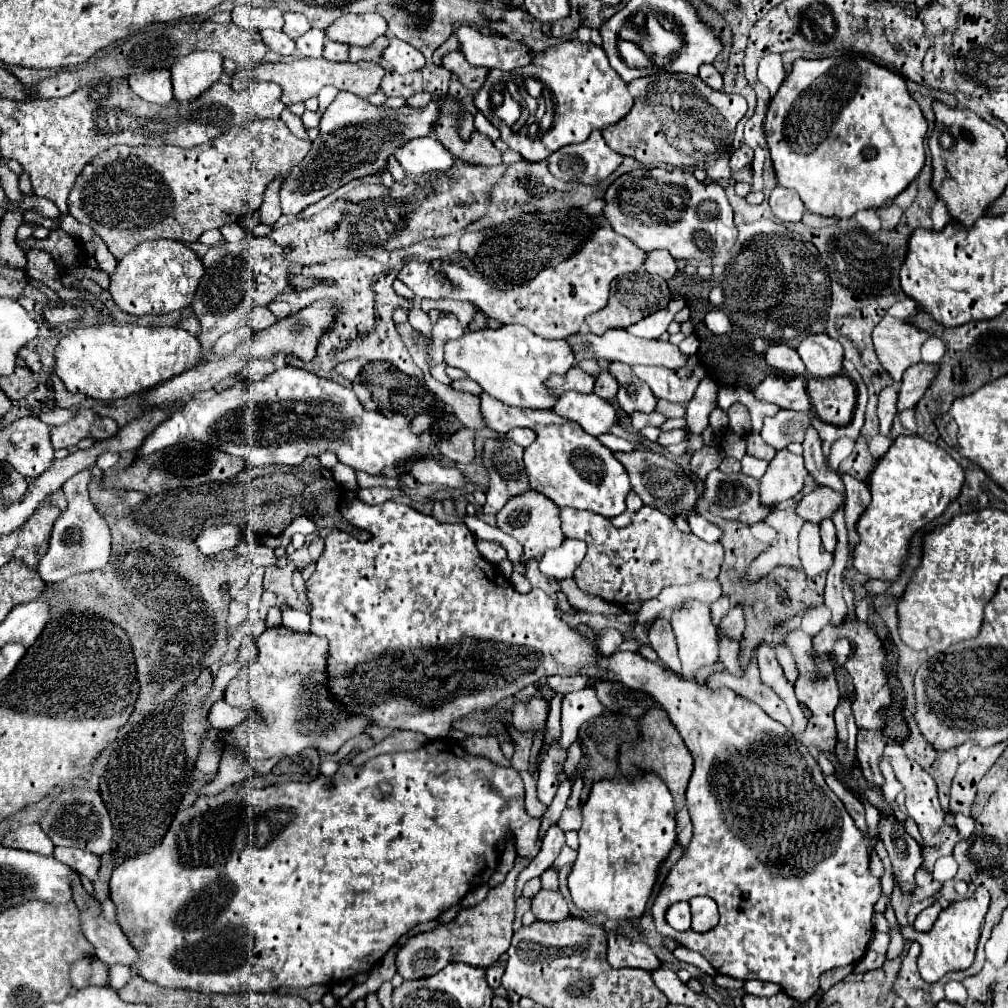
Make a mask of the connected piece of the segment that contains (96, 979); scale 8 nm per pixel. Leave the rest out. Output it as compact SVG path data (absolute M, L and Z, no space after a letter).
M91 957L91 985L107 985L107 967L95 957Z

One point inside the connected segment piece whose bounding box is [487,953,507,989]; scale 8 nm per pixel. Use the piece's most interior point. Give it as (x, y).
(494, 973)

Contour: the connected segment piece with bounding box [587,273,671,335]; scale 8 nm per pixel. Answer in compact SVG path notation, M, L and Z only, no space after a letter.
M649 273L621 275L613 281L613 289L611 289L611 297L609 297L607 307L593 313L591 317L587 317L589 331L595 335L603 335L605 329L609 329L609 327L629 327L635 321L641 321L643 317L647 317L649 313L663 309L669 299L671 299L671 293L669 293L665 279L649 275Z

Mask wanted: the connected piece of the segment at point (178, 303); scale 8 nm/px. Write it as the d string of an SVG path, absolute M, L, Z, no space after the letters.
M169 239L147 241L119 261L115 273L111 275L109 293L117 307L125 313L163 315L189 307L203 273L203 263L187 245Z

